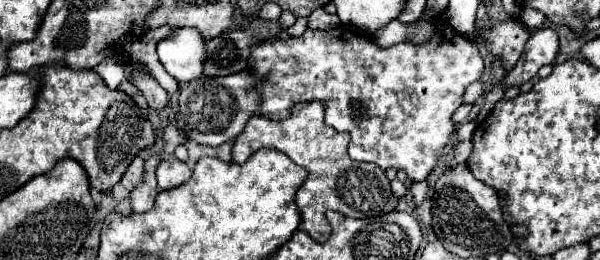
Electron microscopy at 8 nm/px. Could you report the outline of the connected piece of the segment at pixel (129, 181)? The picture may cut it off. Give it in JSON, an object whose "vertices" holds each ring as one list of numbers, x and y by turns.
{"vertices":[[135,158,131,162,131,166,127,168,121,184,131,192,135,186,139,186,139,182,143,182,143,160,141,158]]}

